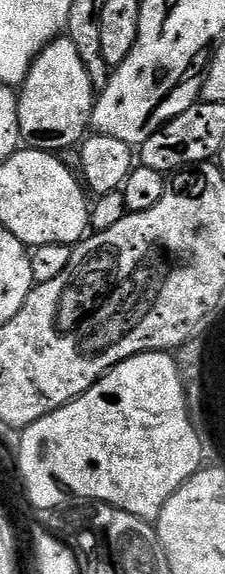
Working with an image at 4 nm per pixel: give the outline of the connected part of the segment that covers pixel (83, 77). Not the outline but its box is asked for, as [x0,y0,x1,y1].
[17,37,96,153]

